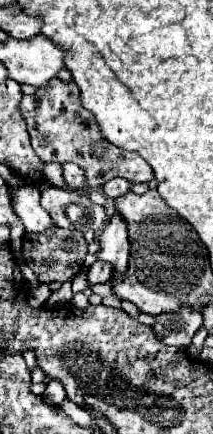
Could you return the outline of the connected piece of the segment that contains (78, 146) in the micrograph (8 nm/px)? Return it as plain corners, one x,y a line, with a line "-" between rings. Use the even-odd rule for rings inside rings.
53,78
47,86
37,88
35,94
21,100
21,116
27,124
31,146
43,162
75,162
85,172
85,184
99,188
107,180
119,176
129,182
151,182
151,166
135,152
125,152
107,142
93,120
93,114
81,106
79,90
75,82
63,82

